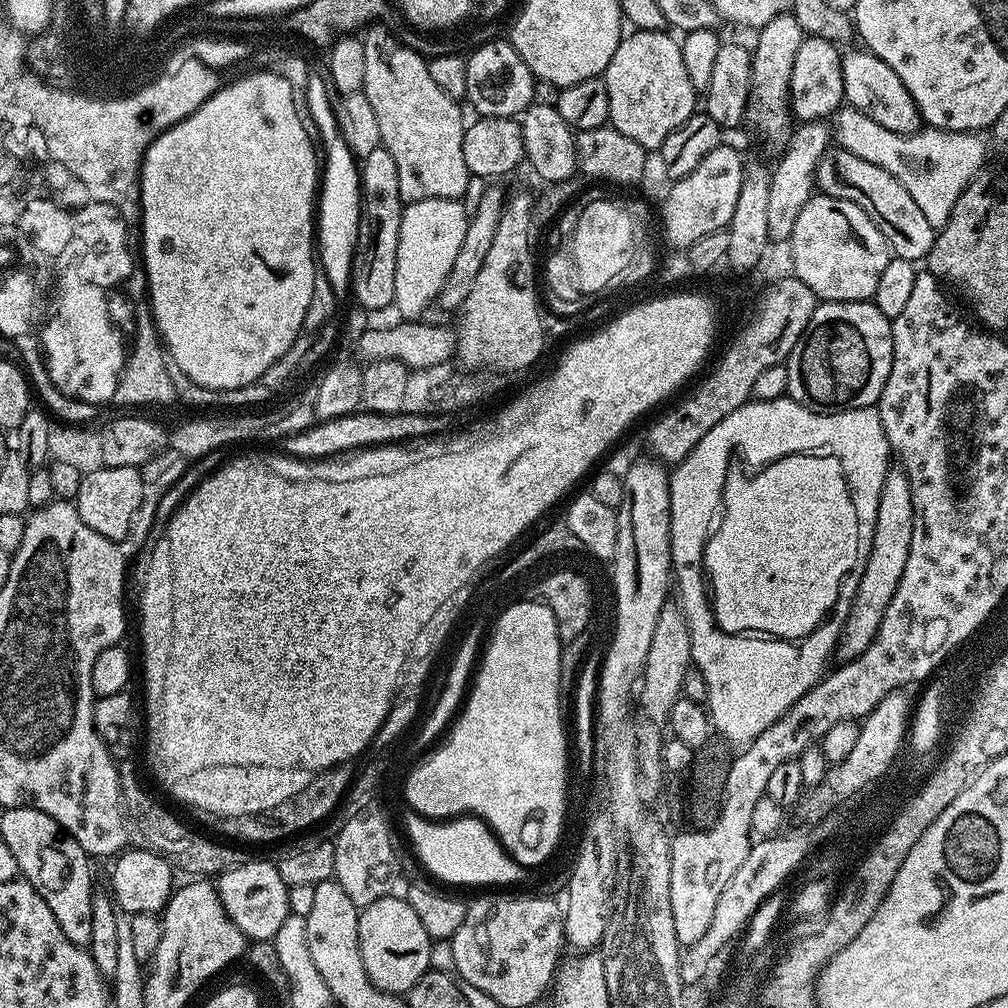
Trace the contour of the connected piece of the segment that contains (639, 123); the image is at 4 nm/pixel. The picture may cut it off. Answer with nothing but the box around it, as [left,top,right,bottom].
[602,30,698,154]

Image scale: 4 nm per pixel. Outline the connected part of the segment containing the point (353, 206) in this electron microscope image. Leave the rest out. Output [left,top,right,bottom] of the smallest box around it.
[304,74,360,294]

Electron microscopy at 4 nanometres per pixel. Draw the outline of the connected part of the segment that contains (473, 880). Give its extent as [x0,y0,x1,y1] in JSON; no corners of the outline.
[404,811,528,886]

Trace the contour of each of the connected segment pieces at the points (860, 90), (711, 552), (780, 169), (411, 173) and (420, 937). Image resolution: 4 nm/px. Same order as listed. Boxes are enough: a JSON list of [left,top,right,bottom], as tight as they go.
[[840,50,922,136],[703,452,862,642],[768,120,834,241],[363,22,470,204],[358,894,433,994]]

